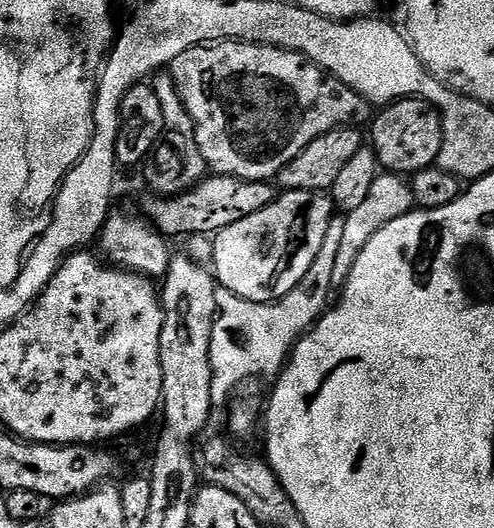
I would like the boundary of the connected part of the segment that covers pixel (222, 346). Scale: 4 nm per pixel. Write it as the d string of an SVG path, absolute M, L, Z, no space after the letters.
M332 218L326 229L326 238L322 240L322 249L318 249L318 257L314 257L314 265L310 265L310 273L306 273L306 277L302 277L302 281L298 281L298 285L294 285L286 297L275 303L246 301L229 291L217 290L216 320L210 337L213 404L227 404L233 398L231 395L247 379L256 379L259 375L275 376L287 363L292 348L316 326L317 319L328 310L328 295L331 296L334 291L331 282L338 249L341 248L343 225L343 218Z

